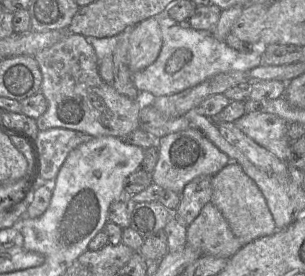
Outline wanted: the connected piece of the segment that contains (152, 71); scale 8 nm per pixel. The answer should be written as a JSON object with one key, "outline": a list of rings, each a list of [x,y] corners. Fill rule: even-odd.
{"outline":[[[165,19],[163,29],[163,44],[158,58],[148,67],[132,74],[132,81],[140,93],[140,101],[149,96],[170,96],[194,87],[206,79],[229,71],[248,72],[262,64],[261,47],[243,53],[227,45],[225,41],[214,38],[210,32],[200,32],[188,25],[169,22]],[[179,48],[188,49],[192,58],[175,73],[168,73],[166,65],[172,54]]]}

